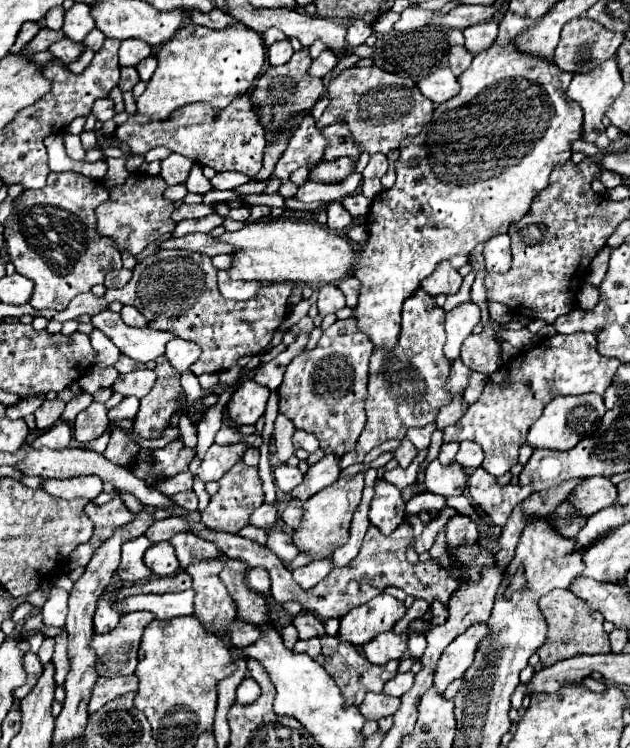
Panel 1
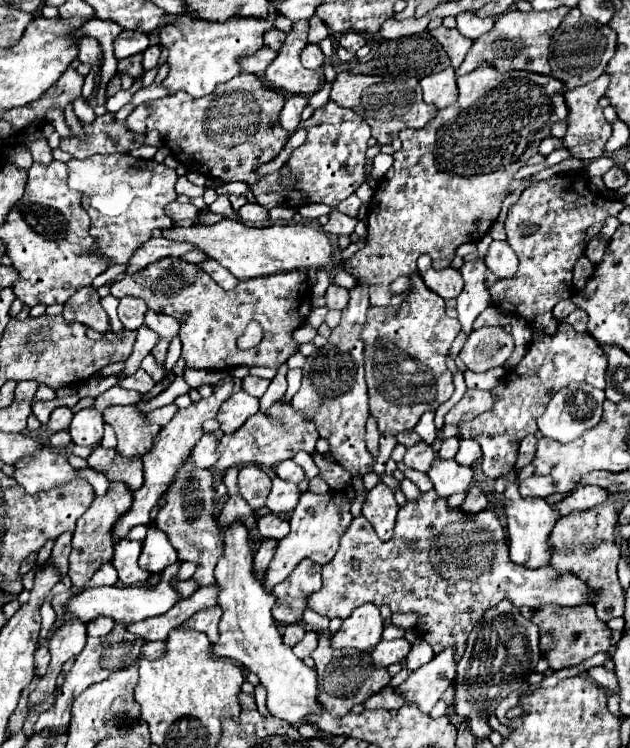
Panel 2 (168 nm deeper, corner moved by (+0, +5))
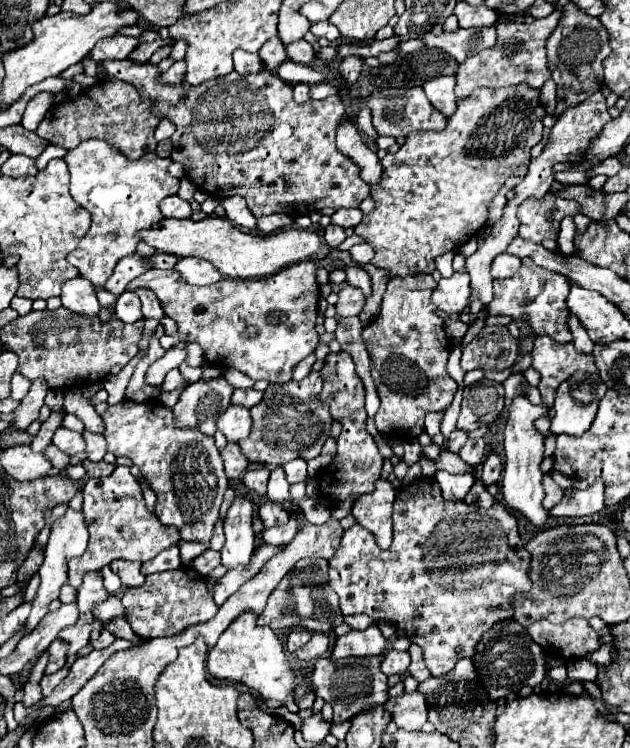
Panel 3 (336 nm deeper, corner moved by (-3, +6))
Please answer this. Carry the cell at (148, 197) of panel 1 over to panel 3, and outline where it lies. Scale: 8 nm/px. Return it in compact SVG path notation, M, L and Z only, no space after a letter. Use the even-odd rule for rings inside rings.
M83 141L79 147L67 151L65 163L69 165L71 173L71 197L91 213L91 227L83 241L79 241L77 249L67 255L67 261L79 269L81 277L89 279L95 287L103 287L105 281L111 277L117 261L135 251L139 243L139 231L149 229L155 221L163 219L159 201L179 191L179 179L171 177L167 171L171 163L169 157L161 159L157 153L147 153L141 159L127 159L107 141Z

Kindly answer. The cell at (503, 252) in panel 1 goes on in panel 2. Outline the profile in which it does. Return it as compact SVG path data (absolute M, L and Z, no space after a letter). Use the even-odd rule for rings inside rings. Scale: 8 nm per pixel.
M494 240L486 252L484 262L500 278L512 278L518 266L518 258L506 240Z

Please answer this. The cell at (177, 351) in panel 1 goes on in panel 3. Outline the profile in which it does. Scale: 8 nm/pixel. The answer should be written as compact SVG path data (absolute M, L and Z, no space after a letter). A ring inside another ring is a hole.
M135 289L135 293L141 299L141 311L143 311L145 319L161 321L165 317L165 313L161 309L161 303L159 303L159 299L155 297L155 293L151 289Z

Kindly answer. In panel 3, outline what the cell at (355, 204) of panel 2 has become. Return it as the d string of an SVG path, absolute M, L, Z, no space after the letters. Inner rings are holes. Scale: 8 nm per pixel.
M339 209L339 211L335 211L331 215L331 223L347 229L347 227L359 225L361 223L361 217L363 217L361 209Z

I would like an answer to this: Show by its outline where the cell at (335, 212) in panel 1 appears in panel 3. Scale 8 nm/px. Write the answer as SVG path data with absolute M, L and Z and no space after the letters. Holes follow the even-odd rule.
M327 225L325 227L325 241L327 241L327 245L331 245L331 247L339 247L343 241L345 241L345 231L343 231L343 227L337 227L337 225Z

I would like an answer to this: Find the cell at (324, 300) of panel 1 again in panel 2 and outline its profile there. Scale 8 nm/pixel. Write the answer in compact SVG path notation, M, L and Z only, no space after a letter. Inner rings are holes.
M330 284L326 290L326 306L336 308L336 310L344 310L346 304L348 304L348 290L340 288L336 284Z

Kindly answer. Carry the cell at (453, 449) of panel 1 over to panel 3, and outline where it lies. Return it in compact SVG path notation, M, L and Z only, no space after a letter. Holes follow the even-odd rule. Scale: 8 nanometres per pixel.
M455 429L455 431L449 435L449 439L447 439L447 449L449 449L451 453L459 453L459 449L461 449L463 443L467 441L467 437L469 437L467 431Z

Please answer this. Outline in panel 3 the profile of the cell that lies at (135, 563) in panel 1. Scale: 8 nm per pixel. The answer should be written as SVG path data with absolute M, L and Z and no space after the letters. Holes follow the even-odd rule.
M117 559L111 563L111 571L121 579L121 583L125 587L139 587L143 585L145 577L141 575L141 563L139 561L123 561L123 559Z

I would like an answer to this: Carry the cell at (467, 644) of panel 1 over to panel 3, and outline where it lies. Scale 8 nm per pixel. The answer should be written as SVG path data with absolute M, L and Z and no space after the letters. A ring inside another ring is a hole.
M403 693L395 699L389 699L383 707L391 713L393 723L405 731L419 731L427 721L427 703L425 695L421 693Z

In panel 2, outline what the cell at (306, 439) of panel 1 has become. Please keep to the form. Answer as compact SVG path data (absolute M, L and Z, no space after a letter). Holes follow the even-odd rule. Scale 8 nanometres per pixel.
M276 402L266 414L258 412L252 418L248 418L248 422L244 422L244 426L240 426L240 430L236 430L236 434L224 434L220 438L220 446L218 446L220 458L214 464L214 470L224 472L234 464L236 466L242 466L242 464L276 466L284 460L292 458L298 450L312 454L318 438L320 436L312 422L308 422L304 416L300 416L300 412L290 408L290 404Z

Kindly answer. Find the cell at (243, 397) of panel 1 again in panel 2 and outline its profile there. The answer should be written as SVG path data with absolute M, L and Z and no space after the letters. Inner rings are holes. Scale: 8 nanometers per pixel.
M246 390L232 394L222 406L216 416L224 434L232 434L238 430L252 414L258 412L258 398L252 398Z

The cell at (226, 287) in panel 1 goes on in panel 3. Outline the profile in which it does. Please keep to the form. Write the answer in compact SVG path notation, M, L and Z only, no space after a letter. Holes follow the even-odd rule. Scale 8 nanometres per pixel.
M183 257L173 267L189 285L211 285L223 279L223 275L205 259Z

